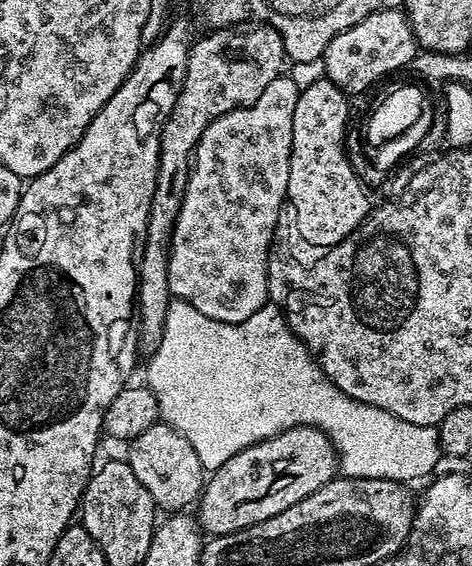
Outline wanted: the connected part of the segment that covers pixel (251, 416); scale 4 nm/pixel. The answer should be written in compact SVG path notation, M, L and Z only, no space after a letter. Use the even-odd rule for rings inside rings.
M170 301L163 340L150 358L153 359L149 362L147 385L159 404L161 418L185 435L189 450L199 456L202 467L209 472L227 464L227 460L243 448L285 430L296 426L314 426L322 430L329 412L347 416L347 408L343 410L341 406L345 394L321 371L312 352L289 327L280 308L272 304L259 308L255 316L247 316L247 320L239 324L227 324L205 316L189 302Z

